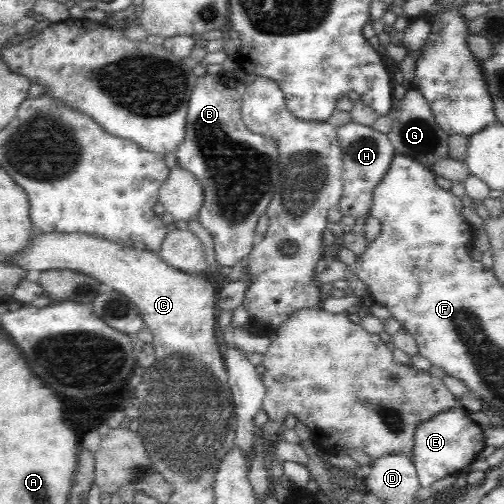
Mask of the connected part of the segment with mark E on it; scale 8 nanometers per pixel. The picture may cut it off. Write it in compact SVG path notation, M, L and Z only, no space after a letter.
M460 403L444 412L438 412L418 427L415 431L415 446L411 458L418 475L419 486L422 488L430 488L434 482L446 476L466 471L486 447L483 429Z

